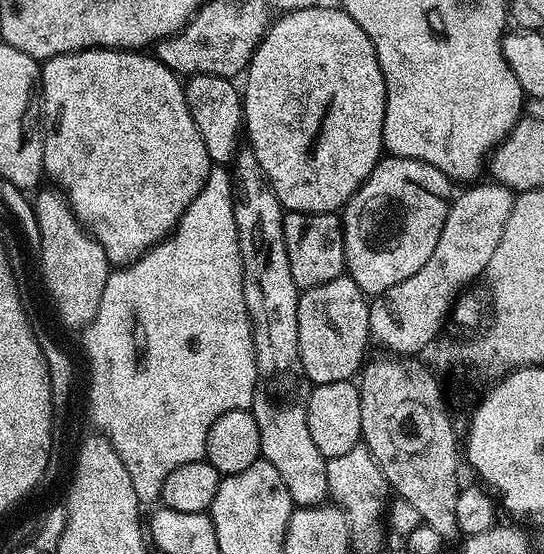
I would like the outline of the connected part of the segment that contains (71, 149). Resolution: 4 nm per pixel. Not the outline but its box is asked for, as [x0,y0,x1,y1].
[38,48,214,264]

